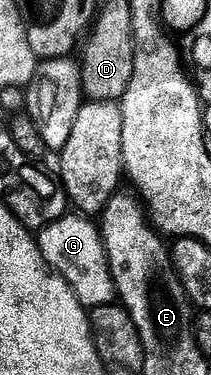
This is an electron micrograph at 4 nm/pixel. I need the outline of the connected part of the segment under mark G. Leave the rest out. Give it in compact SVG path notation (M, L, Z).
M66 214L58 222L39 229L38 243L44 260L72 287L72 292L85 308L91 310L117 299L116 283L110 270L101 229L86 215Z

